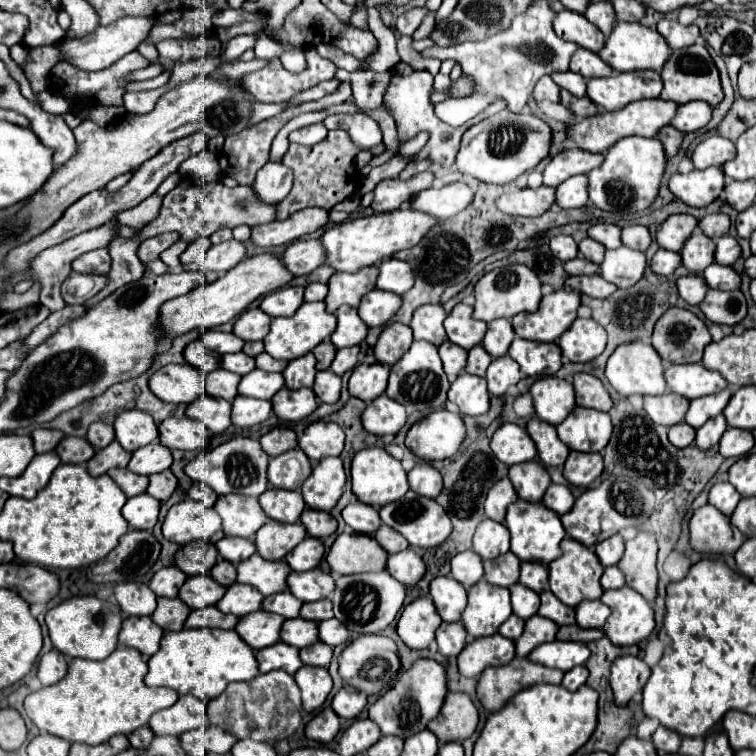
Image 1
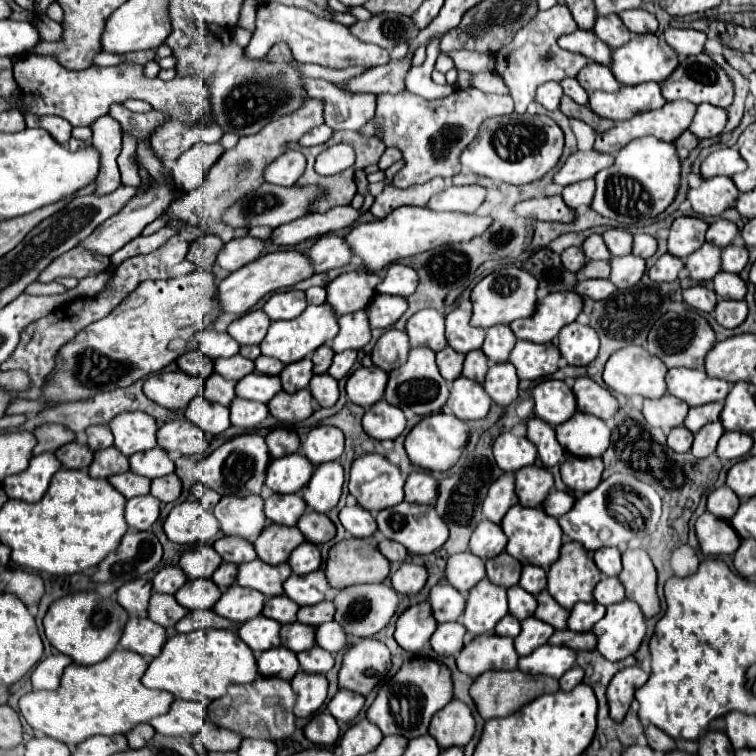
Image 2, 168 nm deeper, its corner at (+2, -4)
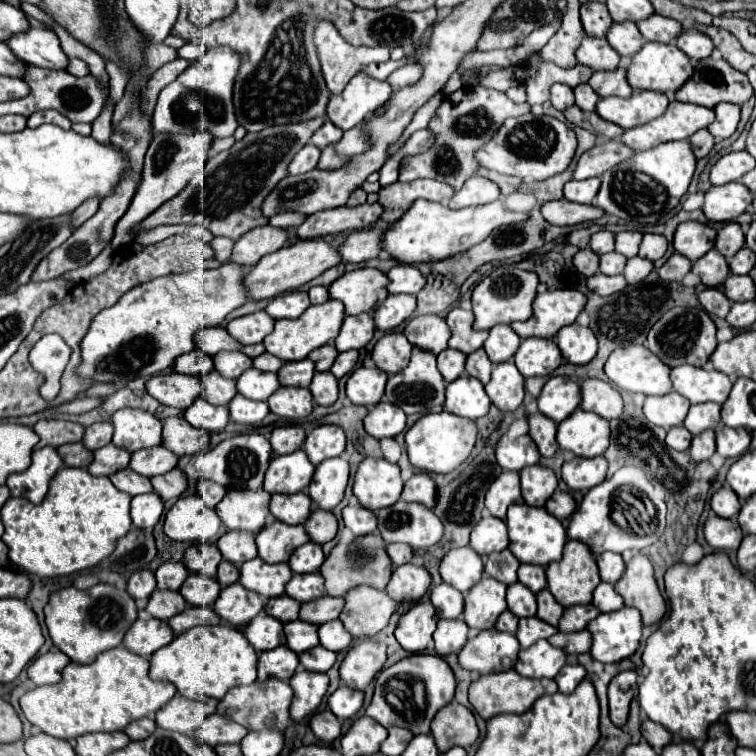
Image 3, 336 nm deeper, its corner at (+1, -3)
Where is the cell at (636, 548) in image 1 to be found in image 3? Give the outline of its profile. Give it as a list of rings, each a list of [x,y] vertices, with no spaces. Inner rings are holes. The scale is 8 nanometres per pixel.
[[[642,553],[626,563],[624,575],[614,583],[616,591],[624,597],[624,603],[636,607],[642,613],[642,623],[658,623],[666,613],[666,603],[658,591],[654,579],[654,567]]]

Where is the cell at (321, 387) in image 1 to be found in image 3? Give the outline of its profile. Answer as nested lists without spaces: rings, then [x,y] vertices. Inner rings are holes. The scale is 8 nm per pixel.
[[[330,371],[316,373],[308,389],[314,395],[316,405],[334,405],[334,401],[338,399],[338,379]]]

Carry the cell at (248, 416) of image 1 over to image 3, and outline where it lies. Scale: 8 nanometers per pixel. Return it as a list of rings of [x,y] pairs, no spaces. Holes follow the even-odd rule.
[[[240,393],[230,401],[228,409],[230,409],[232,421],[242,423],[242,425],[258,425],[270,413],[268,403],[246,399]]]

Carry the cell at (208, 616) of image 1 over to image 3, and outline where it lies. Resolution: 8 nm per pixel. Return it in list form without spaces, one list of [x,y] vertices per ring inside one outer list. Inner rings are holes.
[[[186,607],[186,611],[174,615],[174,619],[168,621],[168,625],[176,635],[196,625],[220,625],[220,623],[222,619],[212,611],[212,607]]]

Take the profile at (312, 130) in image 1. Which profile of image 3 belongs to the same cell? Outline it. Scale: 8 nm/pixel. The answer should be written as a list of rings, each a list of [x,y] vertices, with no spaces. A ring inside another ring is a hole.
[[[328,119],[324,121],[324,125],[312,135],[310,143],[318,149],[324,149],[326,145],[332,145],[332,143],[338,143],[338,139],[342,137],[342,131],[338,127],[334,127],[334,123],[330,123]]]

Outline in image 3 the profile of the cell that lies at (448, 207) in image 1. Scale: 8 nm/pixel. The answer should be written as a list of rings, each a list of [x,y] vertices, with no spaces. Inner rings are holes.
[[[470,177],[466,179],[464,187],[452,195],[452,199],[446,203],[450,209],[462,209],[470,205],[486,205],[496,201],[500,195],[500,189],[496,183],[484,177]]]

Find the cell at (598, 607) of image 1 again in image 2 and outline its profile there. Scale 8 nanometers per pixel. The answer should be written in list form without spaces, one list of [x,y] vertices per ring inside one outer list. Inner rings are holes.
[[[577,602],[567,620],[567,628],[573,632],[589,632],[605,616],[605,606],[597,602]]]

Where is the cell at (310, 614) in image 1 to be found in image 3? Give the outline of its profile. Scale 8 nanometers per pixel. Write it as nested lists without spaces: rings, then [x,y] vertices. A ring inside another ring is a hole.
[[[324,595],[320,599],[302,603],[302,607],[300,607],[300,619],[308,621],[308,623],[314,623],[314,625],[322,625],[322,623],[338,619],[342,607],[344,607],[344,599],[342,597]]]

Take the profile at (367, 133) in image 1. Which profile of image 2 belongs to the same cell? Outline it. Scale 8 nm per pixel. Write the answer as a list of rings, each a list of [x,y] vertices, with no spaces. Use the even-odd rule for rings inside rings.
[[[305,78],[305,90],[325,104],[325,124],[333,130],[359,130],[375,116],[377,96],[373,94],[345,92],[339,84],[317,78]]]

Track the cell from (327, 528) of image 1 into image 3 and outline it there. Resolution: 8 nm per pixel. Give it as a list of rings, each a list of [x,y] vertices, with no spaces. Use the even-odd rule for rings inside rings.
[[[316,509],[316,511],[312,511],[312,515],[306,519],[304,529],[306,529],[308,537],[310,537],[314,543],[322,545],[322,543],[332,541],[332,539],[336,537],[338,521],[336,521],[336,517],[334,517],[330,511]]]

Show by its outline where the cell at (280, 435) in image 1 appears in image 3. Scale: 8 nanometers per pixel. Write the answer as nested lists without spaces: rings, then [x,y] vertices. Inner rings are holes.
[[[288,425],[288,427],[276,427],[270,437],[272,451],[276,455],[294,453],[304,443],[304,429],[300,425]]]

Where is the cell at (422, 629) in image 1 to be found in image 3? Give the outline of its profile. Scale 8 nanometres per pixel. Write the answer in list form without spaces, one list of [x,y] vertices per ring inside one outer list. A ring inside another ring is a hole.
[[[430,601],[416,603],[408,613],[400,617],[400,623],[396,627],[398,643],[410,653],[424,651],[432,641],[436,621],[436,611]]]

